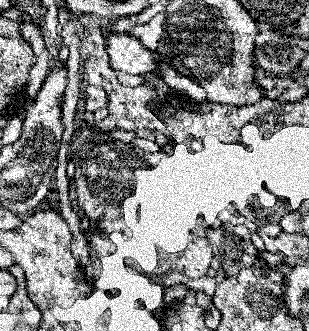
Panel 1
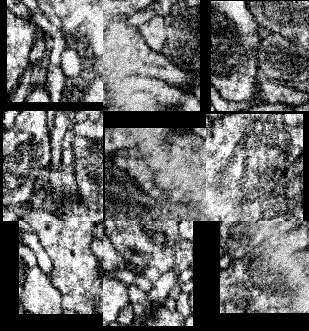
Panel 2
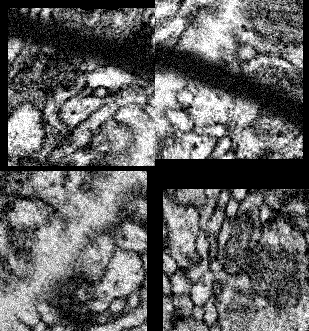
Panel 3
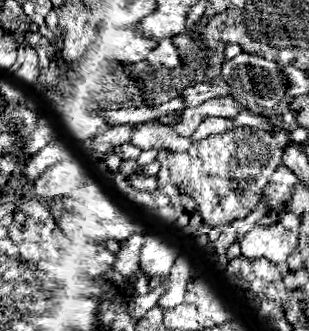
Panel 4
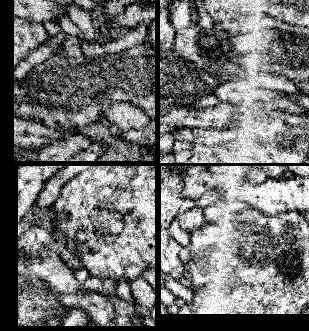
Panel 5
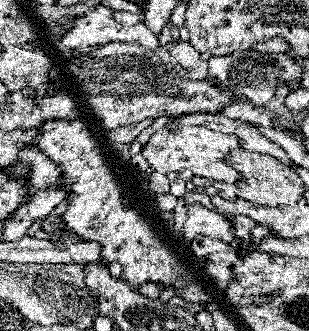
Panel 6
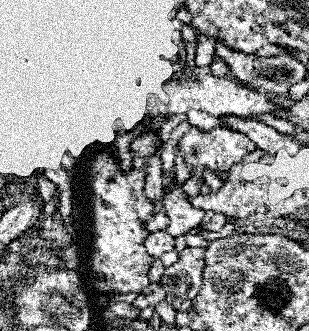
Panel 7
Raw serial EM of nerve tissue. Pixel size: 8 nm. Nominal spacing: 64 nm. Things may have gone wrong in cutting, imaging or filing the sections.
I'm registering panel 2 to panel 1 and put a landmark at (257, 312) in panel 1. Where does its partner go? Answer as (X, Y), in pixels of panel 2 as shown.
(264, 286)

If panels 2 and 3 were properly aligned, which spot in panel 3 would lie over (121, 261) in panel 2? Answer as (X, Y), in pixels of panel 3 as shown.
(135, 235)

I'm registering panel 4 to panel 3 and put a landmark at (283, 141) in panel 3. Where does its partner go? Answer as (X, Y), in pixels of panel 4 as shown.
(245, 210)

